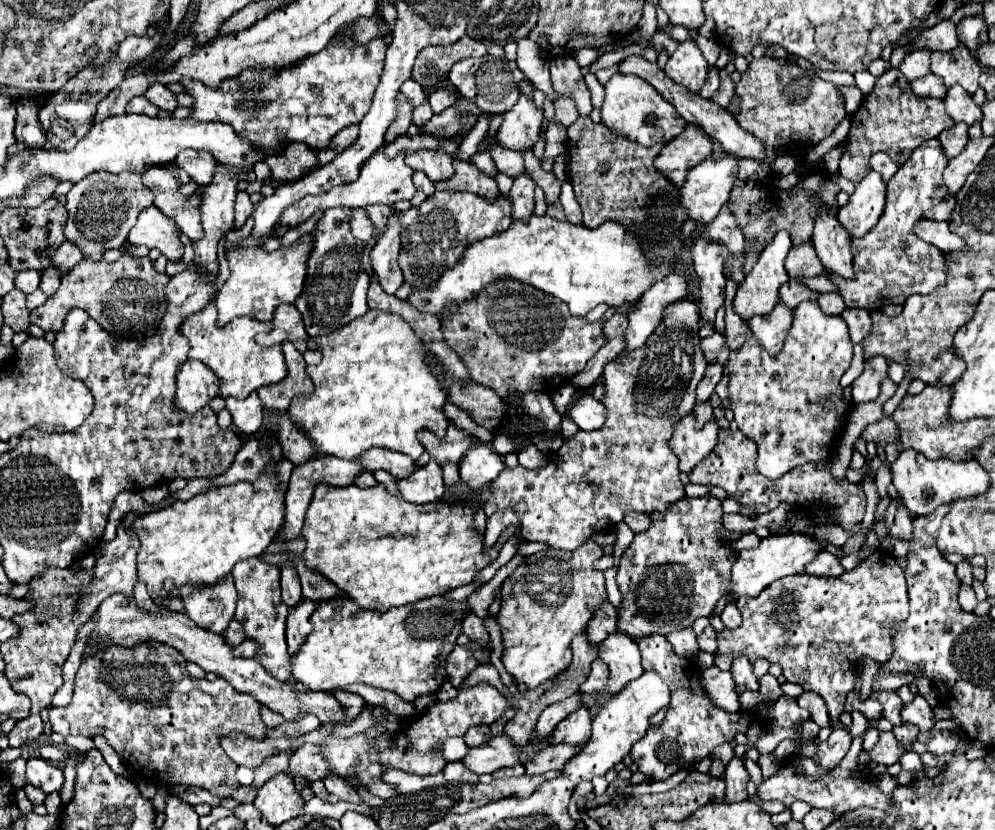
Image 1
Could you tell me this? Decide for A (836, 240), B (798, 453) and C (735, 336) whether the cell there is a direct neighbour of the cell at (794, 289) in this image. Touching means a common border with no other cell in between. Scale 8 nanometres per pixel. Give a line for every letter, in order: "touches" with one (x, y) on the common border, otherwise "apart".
A: apart
B: touches (804, 301)
C: apart

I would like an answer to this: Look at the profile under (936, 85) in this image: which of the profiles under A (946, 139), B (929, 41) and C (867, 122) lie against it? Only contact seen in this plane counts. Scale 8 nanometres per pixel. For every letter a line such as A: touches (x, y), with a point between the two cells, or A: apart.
A: apart
B: apart
C: touches (920, 95)

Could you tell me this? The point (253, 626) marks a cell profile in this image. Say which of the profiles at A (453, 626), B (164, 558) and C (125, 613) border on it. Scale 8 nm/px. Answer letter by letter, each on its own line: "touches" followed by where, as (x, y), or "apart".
A: touches (291, 668)
B: touches (243, 559)
C: touches (268, 673)

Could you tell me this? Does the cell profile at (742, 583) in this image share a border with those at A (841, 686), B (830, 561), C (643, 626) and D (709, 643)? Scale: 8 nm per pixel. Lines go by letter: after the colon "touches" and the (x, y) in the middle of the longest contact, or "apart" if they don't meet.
A: touches (768, 585)
B: touches (813, 560)
C: touches (731, 572)
D: apart

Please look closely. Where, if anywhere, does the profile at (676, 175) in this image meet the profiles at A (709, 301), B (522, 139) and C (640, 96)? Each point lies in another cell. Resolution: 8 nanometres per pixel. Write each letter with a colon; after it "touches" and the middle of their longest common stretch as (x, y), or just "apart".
A: apart
B: apart
C: touches (675, 136)

